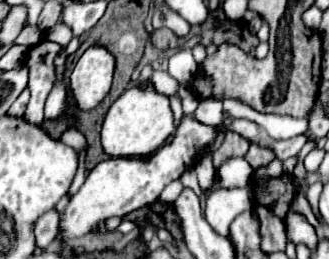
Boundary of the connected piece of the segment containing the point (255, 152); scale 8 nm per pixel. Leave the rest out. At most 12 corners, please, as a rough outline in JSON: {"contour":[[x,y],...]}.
{"contour":[[249,142],[245,160],[257,172],[275,160],[275,152]]}

